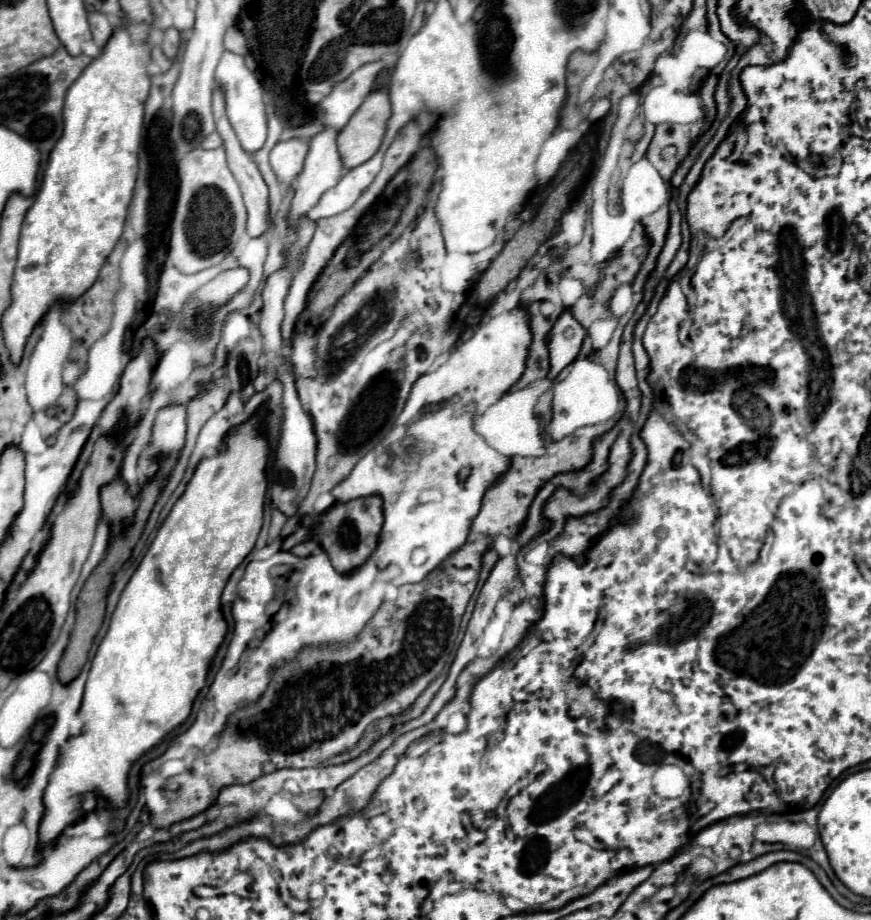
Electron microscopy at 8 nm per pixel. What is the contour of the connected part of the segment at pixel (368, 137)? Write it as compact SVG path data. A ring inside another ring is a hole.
M388 88L370 92L338 136L338 150L346 168L356 168L378 152L388 128L388 120Z

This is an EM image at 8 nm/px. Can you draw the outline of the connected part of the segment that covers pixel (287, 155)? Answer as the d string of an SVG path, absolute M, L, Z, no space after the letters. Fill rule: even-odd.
M298 138L278 142L272 148L270 162L272 162L272 170L274 170L280 184L290 186L298 178L298 174L304 166L306 152L308 152L308 146Z

